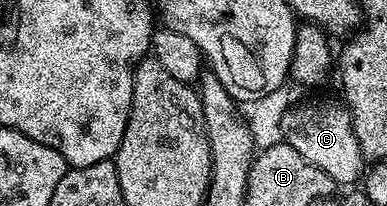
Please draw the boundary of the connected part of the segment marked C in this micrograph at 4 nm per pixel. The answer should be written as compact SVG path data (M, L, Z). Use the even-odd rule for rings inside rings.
M331 102L294 105L282 115L280 132L287 144L293 146L306 161L313 163L319 170L324 170L336 185L351 184L362 177L365 158L357 145L356 135L353 134L351 113L344 105Z

